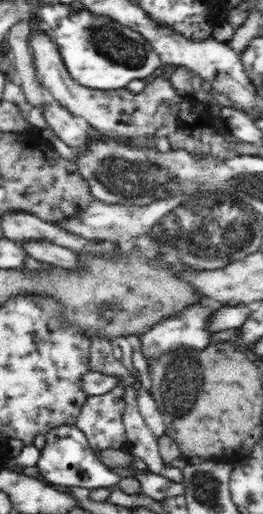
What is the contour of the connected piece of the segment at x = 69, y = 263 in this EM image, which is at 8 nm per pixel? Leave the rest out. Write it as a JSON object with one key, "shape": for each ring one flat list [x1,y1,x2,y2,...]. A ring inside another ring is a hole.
{"shape":[[28,239,28,241,16,242,16,244,26,252,26,255,40,262,64,269,76,269,76,267,82,269,78,255,74,254,71,249,49,239]]}

